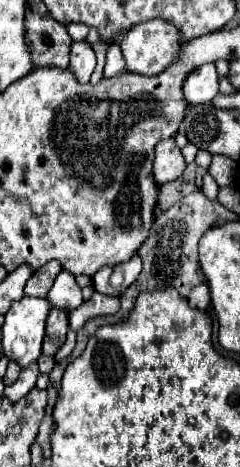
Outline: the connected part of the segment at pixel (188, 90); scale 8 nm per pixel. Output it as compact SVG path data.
M202 64L184 82L184 96L190 104L210 102L218 94L218 72L214 64Z

